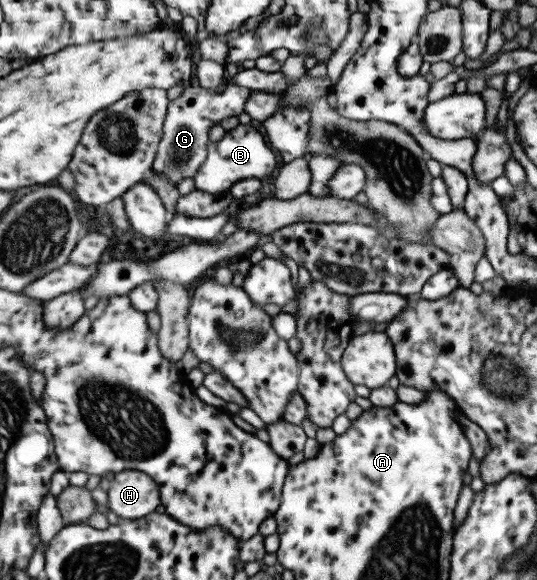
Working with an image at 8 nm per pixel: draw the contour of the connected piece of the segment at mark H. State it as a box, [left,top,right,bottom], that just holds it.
[106,470,158,519]

